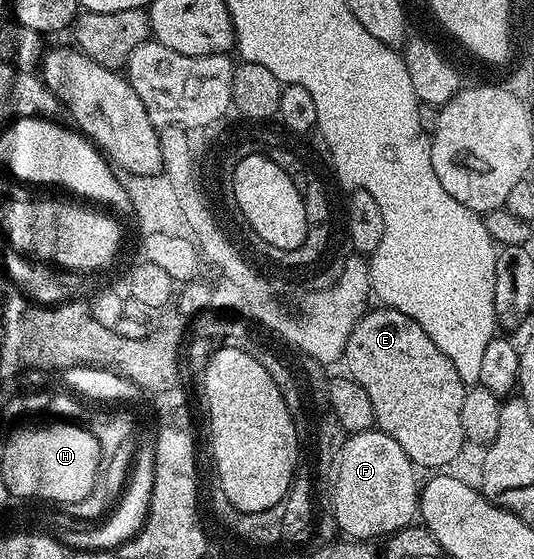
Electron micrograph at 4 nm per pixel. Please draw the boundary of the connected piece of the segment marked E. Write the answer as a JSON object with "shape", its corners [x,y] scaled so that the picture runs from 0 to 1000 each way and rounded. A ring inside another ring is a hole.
{"shape":[[[734,549],[704,551],[678,565],[654,603],[646,630],[650,669],[691,703],[702,764],[736,782],[779,837],[843,837],[871,794],[863,767],[871,687],[856,674],[848,646],[818,624],[781,574]]]}

